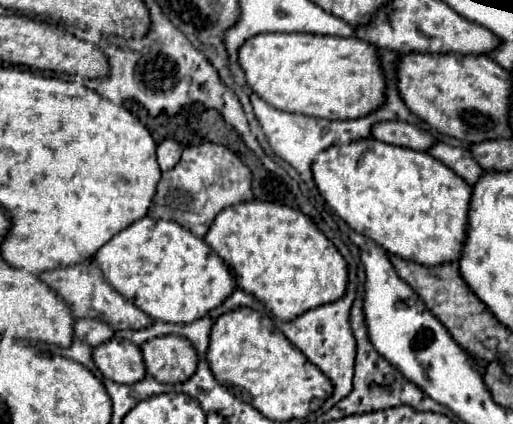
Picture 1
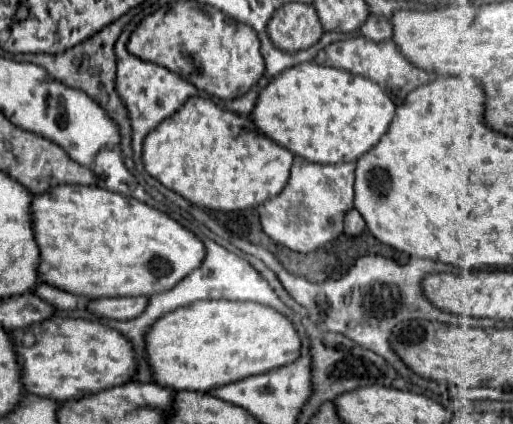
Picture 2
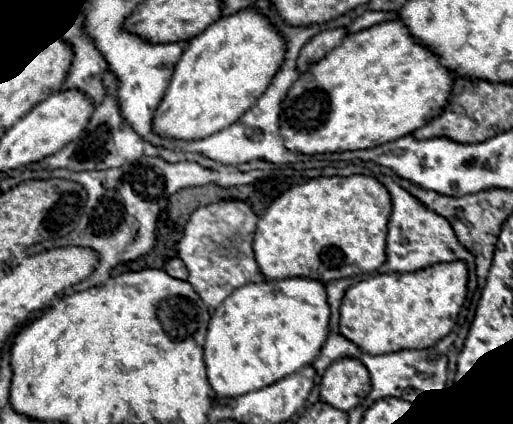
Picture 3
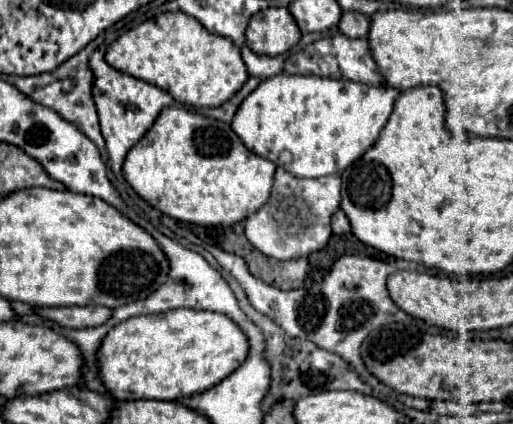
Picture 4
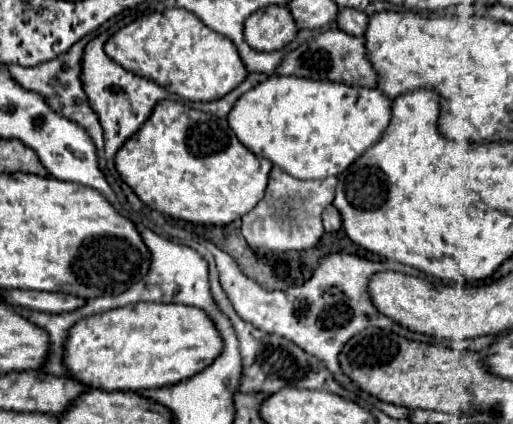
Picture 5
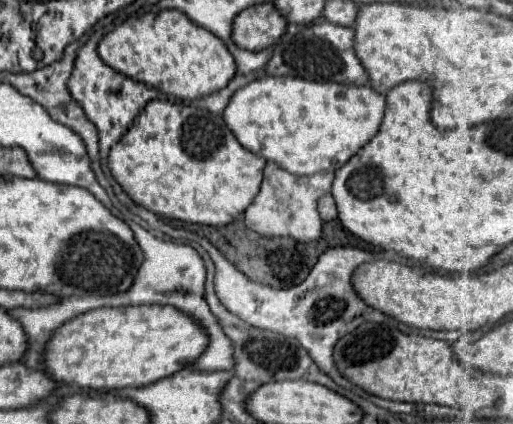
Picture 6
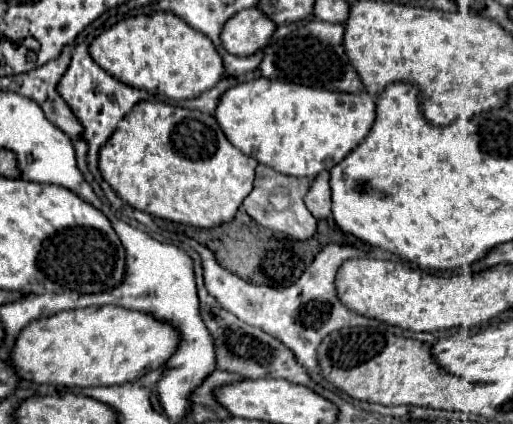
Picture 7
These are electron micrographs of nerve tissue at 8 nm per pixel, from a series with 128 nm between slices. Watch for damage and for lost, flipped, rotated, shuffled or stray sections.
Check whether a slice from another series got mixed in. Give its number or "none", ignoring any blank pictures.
none

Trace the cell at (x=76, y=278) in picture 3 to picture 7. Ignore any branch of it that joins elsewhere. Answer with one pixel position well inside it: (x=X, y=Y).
(x=407, y=299)

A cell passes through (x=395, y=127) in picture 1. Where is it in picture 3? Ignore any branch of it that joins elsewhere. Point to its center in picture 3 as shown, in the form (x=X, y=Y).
(x=326, y=39)

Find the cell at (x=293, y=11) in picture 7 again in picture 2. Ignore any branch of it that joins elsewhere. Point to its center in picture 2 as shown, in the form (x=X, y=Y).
(x=339, y=11)

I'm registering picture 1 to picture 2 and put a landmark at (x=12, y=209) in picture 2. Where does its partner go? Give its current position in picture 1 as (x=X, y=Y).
(x=497, y=264)

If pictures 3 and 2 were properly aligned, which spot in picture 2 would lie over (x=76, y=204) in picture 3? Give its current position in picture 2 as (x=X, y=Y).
(x=388, y=333)

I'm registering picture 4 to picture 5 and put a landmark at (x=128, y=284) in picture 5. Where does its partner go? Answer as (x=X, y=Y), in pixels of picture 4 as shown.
(x=132, y=293)

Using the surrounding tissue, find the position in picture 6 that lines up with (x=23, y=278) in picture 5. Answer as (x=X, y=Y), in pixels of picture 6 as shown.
(x=29, y=281)

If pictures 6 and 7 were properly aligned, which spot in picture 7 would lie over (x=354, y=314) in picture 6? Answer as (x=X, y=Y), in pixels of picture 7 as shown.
(x=354, y=314)

